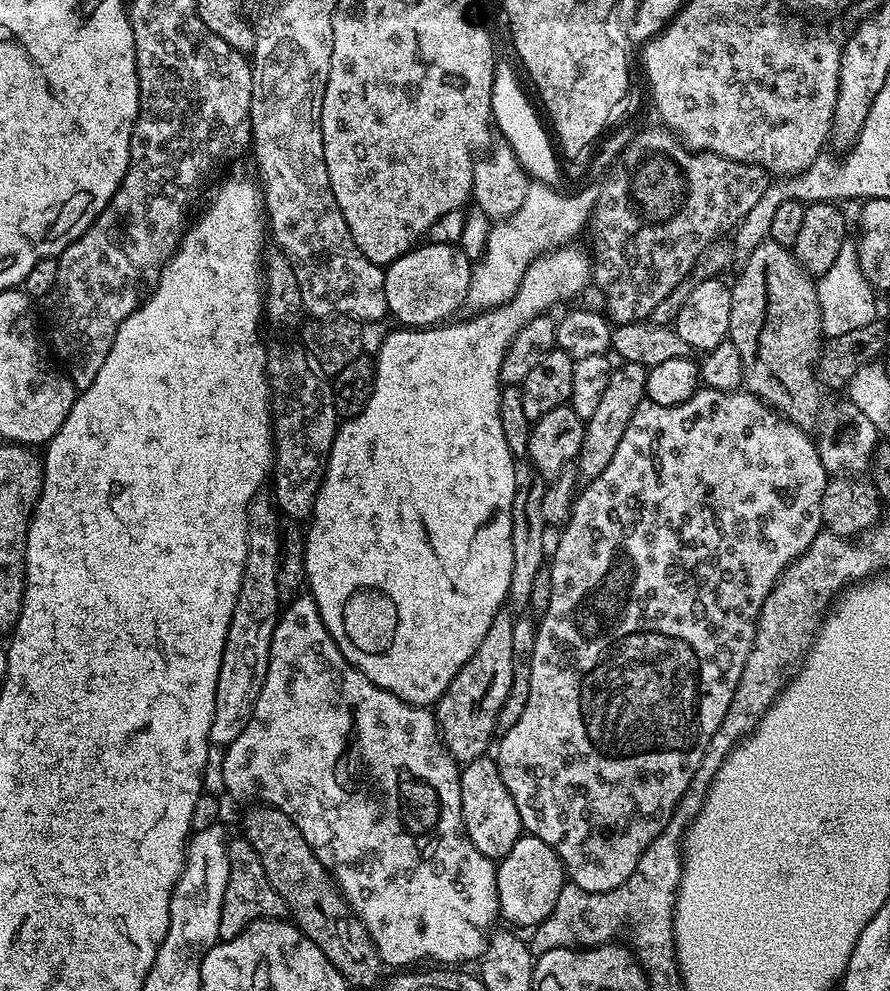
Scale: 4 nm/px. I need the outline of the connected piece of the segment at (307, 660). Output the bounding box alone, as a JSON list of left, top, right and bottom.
[220,594,497,970]

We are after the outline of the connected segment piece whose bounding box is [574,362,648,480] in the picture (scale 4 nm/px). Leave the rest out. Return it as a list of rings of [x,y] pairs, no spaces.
[[[620,362],[613,367],[610,383],[606,385],[606,391],[602,393],[602,399],[594,409],[594,414],[590,414],[584,425],[582,450],[574,461],[580,468],[581,479],[597,477],[606,470],[606,466],[610,466],[614,453],[618,451],[618,445],[622,443],[622,434],[626,434],[626,426],[630,426],[630,418],[634,418],[638,406],[646,399],[644,391],[647,377],[648,369],[642,364]]]

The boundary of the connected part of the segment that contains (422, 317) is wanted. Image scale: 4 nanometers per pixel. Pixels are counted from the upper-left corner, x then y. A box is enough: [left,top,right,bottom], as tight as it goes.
[384,243,473,330]

